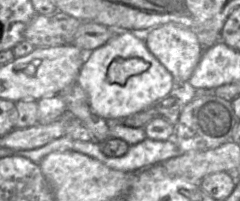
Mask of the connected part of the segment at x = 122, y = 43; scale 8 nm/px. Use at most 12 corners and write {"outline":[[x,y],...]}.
{"outline":[[144,32],[86,53],[77,83],[108,121],[175,87]]}

